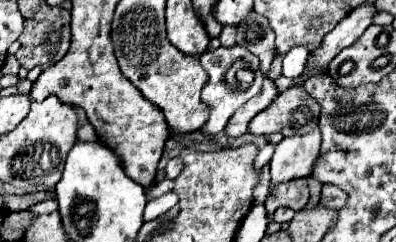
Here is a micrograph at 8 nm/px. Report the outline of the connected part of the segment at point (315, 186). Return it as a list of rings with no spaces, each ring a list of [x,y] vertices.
[[[309,176],[307,181],[310,190],[310,199],[304,210],[312,209],[319,203],[322,188],[322,184],[317,179],[313,178],[313,176]]]

